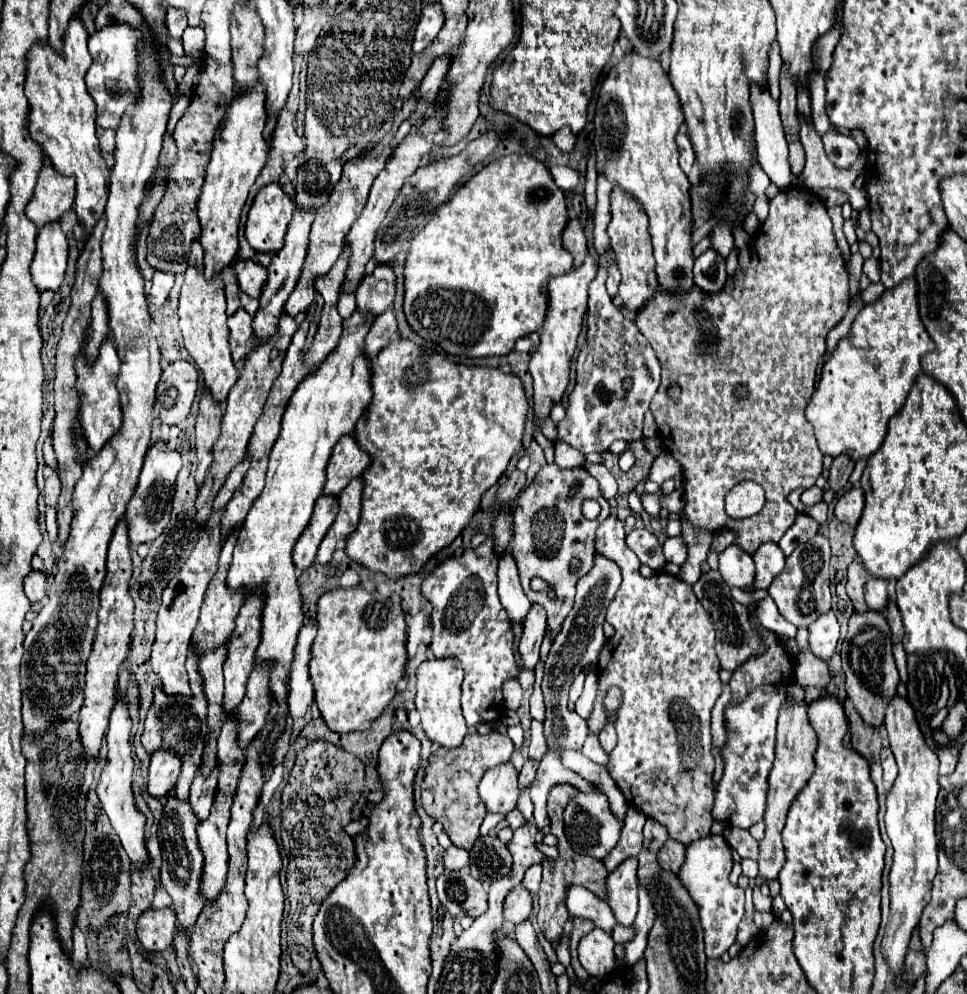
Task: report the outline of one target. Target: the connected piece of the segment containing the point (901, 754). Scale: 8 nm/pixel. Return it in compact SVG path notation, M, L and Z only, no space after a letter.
M896 694L886 708L886 732L892 754L898 762L898 778L886 796L886 832L894 848L894 862L890 870L890 922L882 938L882 954L890 970L898 976L904 966L908 942L914 926L920 920L924 906L930 902L930 880L938 868L938 840L936 840L936 796L938 796L938 756L924 742L918 720L908 698Z

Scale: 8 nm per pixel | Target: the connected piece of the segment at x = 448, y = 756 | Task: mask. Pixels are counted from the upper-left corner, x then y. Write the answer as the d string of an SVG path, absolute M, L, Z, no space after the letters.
M498 732L490 734L468 734L458 748L440 748L428 758L428 766L422 778L422 806L426 814L444 826L452 844L470 850L480 836L480 826L486 818L486 806L478 796L478 782L488 768L510 760L514 744L508 736Z

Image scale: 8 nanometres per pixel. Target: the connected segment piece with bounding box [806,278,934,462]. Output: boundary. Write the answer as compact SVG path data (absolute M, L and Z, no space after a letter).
M914 278L902 280L898 288L886 290L880 300L868 304L852 322L850 332L838 342L830 358L824 362L820 382L806 408L806 420L814 428L814 436L818 440L820 450L832 458L844 454L852 462L860 458L866 460L868 456L872 456L882 446L888 420L902 408L910 388L916 382L916 376L920 372L920 358L932 348L934 344L930 342L930 336L918 316Z

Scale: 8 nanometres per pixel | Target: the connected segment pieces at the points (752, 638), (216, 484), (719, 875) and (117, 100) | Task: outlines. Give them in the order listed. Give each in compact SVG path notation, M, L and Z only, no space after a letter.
M718 570L704 572L698 578L698 582L694 584L694 592L696 592L698 600L702 602L702 606L706 608L706 612L710 614L710 618L714 622L714 628L716 628L716 654L718 654L720 664L722 664L724 670L734 672L750 656L756 656L758 652L762 652L762 640L758 638L756 630L752 628L752 624L748 620L748 608L732 598L730 586L720 578Z
M282 314L280 322L278 322L276 334L270 336L268 340L256 344L252 348L252 352L244 358L244 368L240 370L240 378L234 384L234 388L230 390L230 396L226 400L226 412L224 412L224 418L222 418L222 434L218 438L218 442L214 444L214 464L210 466L210 472L206 472L206 480L200 486L198 496L196 496L196 510L198 510L196 512L196 524L198 524L200 530L202 530L204 522L208 520L208 516L212 514L212 500L218 494L218 490L222 488L226 476L230 474L230 470L236 464L240 464L240 460L246 458L248 440L250 440L250 436L254 432L254 426L256 426L260 414L262 414L262 406L264 406L264 402L268 398L268 392L270 392L270 388L274 384L274 378L281 372L283 356L279 355L275 359L270 360L270 352L272 352L272 348L286 350L296 330L298 330L296 320L290 318L288 314Z
M722 836L700 838L686 846L686 860L678 872L680 882L690 898L698 904L698 918L704 930L704 944L708 958L720 958L736 942L736 930L744 916L744 890L734 886L728 876L732 870L730 846Z
M114 24L94 32L88 38L88 50L92 54L92 66L86 74L88 94L98 106L96 124L102 128L118 128L120 118L128 104L138 98L138 52L136 44L142 40L140 30L132 30L128 24Z

